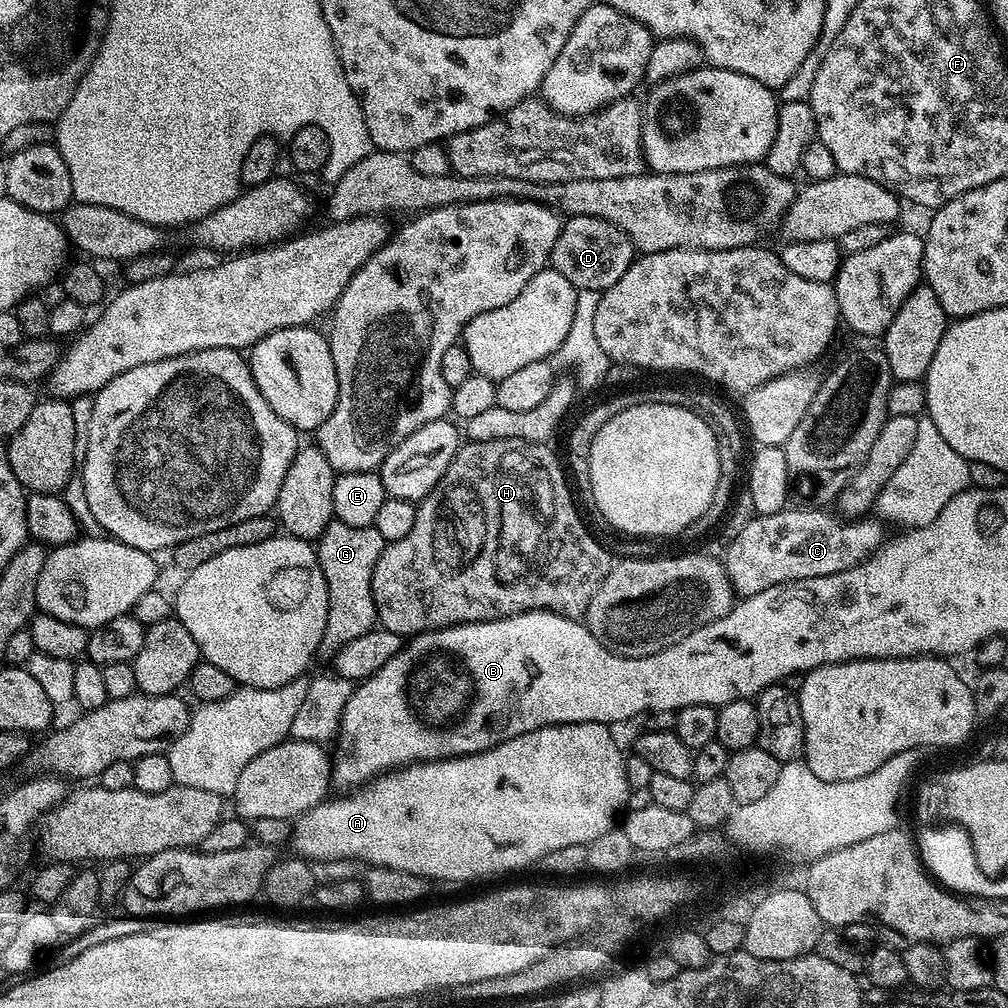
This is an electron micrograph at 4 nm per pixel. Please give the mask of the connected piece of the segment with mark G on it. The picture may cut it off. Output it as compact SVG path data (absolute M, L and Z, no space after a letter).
M335 518L320 535L315 550L328 591L328 614L322 645L325 653L328 651L329 654L335 654L348 642L354 642L354 638L362 638L362 634L377 627L372 575L385 543L376 527L346 526L346 522Z

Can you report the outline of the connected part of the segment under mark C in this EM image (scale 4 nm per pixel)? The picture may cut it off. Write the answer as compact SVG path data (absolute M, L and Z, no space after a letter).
M816 506L792 507L785 507L783 512L753 516L750 523L742 529L742 534L738 534L738 538L734 538L734 542L727 545L728 553L723 553L722 559L732 583L733 593L737 597L753 596L762 590L770 590L770 586L778 586L802 578L822 578L826 574L838 574L842 570L850 570L855 564L862 563L866 557L873 556L885 542L886 533L883 528L885 525L879 519L841 518L836 514L831 516L828 510L821 510Z

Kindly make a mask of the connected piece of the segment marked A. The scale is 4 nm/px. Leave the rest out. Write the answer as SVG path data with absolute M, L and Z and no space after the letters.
M578 722L577 724L551 724L538 730L530 730L520 734L518 738L510 738L498 746L485 752L469 756L455 756L449 760L426 760L422 764L409 764L403 768L385 772L384 775L368 781L355 789L351 794L344 794L341 800L326 798L318 806L314 806L294 824L295 851L309 862L321 860L365 860L365 865L390 870L406 870L410 874L418 874L429 881L435 880L480 880L483 876L496 876L499 872L512 872L515 868L528 868L539 865L540 860L550 854L550 850L558 850L562 846L578 846L590 843L598 834L606 834L617 823L618 817L625 811L628 802L628 779L624 758L625 749L620 749L618 741L612 737L613 729L607 724L598 722Z

